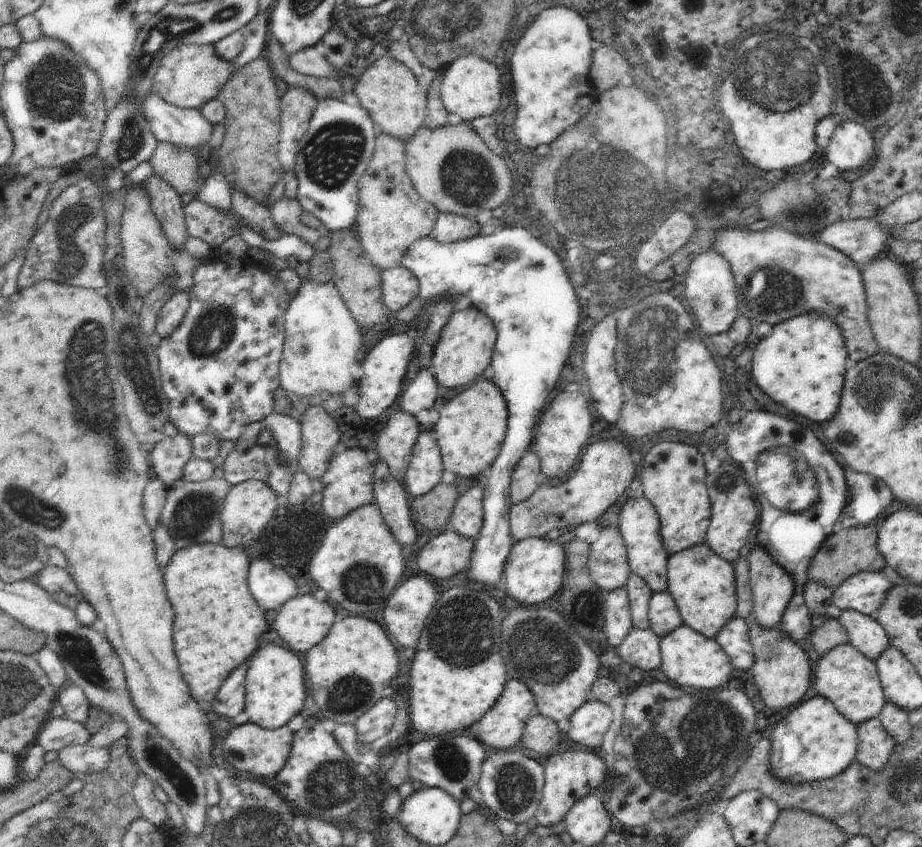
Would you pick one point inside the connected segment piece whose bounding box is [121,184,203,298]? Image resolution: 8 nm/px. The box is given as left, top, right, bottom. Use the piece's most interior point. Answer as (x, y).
(150, 260)

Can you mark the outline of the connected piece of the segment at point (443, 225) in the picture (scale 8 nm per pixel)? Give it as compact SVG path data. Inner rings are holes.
M439 213L438 220L430 233L430 238L442 244L469 239L480 235L478 222L462 215Z

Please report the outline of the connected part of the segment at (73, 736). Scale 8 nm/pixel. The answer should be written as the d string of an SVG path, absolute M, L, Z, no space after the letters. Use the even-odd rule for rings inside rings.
M50 717L39 732L35 742L45 752L49 750L62 750L68 745L87 746L91 734L88 733L85 725L73 721L68 717Z

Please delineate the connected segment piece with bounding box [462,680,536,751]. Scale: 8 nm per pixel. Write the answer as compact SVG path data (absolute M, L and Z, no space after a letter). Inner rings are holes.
M508 680L496 704L462 734L474 737L483 746L496 748L498 751L518 749L523 737L524 727L531 717L531 712L535 706L534 695L525 684L522 684L519 680Z

